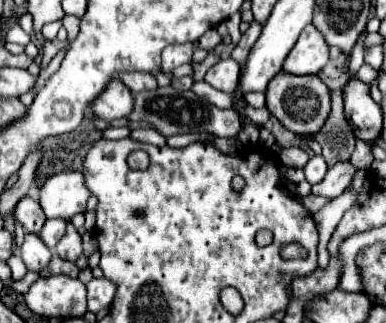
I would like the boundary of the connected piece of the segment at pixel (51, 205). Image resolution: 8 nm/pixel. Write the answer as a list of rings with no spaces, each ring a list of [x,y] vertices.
[[[62,171],[62,173],[56,173],[56,175],[48,177],[44,181],[44,185],[40,187],[40,205],[42,205],[46,217],[72,219],[76,213],[84,213],[86,211],[88,197],[90,197],[90,191],[86,189],[86,185],[82,181],[82,173],[80,171]]]

